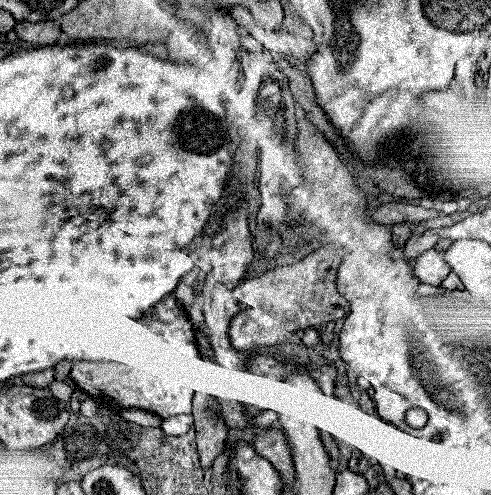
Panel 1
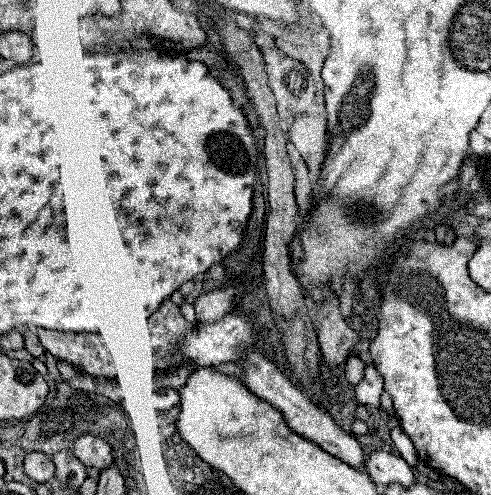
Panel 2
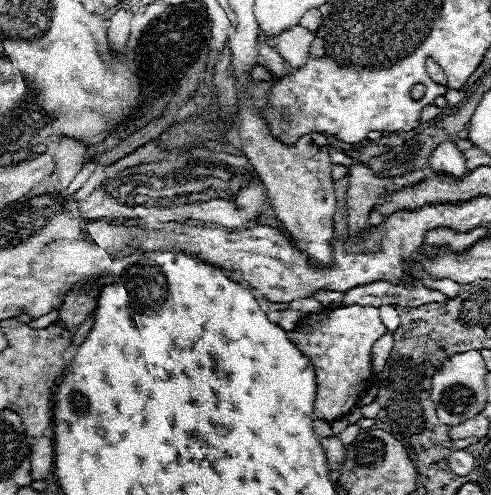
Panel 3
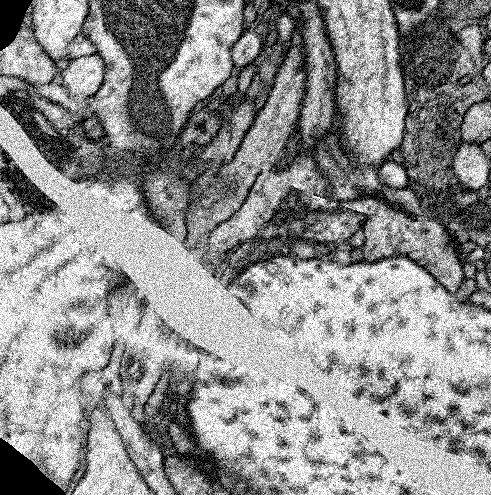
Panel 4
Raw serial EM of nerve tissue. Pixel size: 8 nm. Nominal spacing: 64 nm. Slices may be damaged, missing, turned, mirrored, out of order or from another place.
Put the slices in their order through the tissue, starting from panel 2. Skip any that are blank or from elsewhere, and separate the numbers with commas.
2, 4, 1, 3

